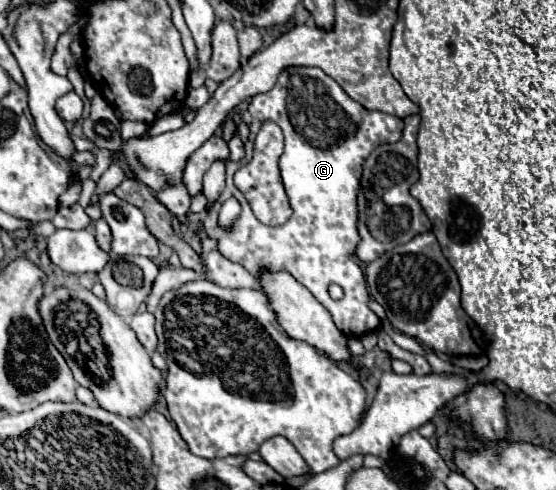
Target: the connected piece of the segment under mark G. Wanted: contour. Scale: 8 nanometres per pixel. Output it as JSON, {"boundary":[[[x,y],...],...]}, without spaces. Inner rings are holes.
{"boundary":[[[287,67],[271,91],[251,99],[247,111],[253,121],[249,127],[249,141],[245,143],[245,157],[241,161],[225,161],[227,187],[205,219],[207,235],[217,241],[217,249],[223,257],[243,265],[255,279],[265,271],[291,273],[331,313],[335,325],[347,337],[361,337],[367,331],[379,329],[381,319],[369,309],[369,291],[363,269],[353,261],[355,247],[361,241],[357,231],[357,193],[361,165],[375,147],[399,141],[403,121],[395,115],[365,109],[319,67]],[[265,119],[275,121],[285,137],[279,167],[293,215],[281,227],[267,227],[255,219],[248,201],[243,202],[237,225],[225,233],[217,227],[219,205],[229,197],[235,197],[237,189],[231,185],[231,177],[251,159],[253,139]],[[331,283],[343,287],[345,297],[341,301],[331,301],[327,293]]]}

